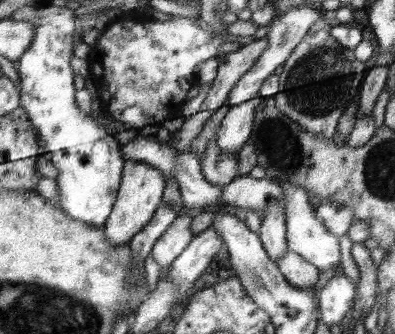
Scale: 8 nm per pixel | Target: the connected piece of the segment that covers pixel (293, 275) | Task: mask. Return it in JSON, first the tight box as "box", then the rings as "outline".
{"box":[278,250,320,288],"outline":[[[288,250],[278,259],[278,270],[292,284],[301,288],[314,288],[320,270],[303,259],[298,253]]]}

